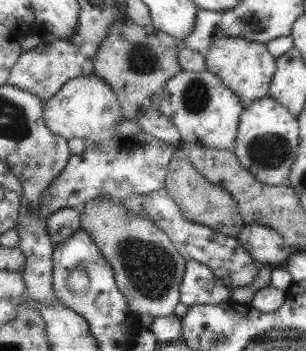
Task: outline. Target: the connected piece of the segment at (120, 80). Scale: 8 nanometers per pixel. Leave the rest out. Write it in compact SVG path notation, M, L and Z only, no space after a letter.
M128 16L118 19L110 27L94 58L94 75L101 78L119 99L123 118L136 120L142 113L160 108L161 89L168 80L184 71L178 63L178 39L153 25L136 25Z

